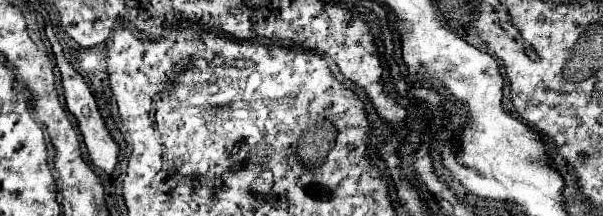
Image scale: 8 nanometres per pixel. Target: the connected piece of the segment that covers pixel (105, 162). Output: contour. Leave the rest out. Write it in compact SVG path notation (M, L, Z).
M51 45L52 51L58 63L58 69L62 73L62 87L64 87L64 99L66 99L66 107L68 111L76 117L78 121L78 127L80 127L80 133L84 137L84 143L86 143L86 149L88 149L88 155L90 155L90 161L94 163L94 167L106 175L112 175L114 173L114 167L118 163L118 145L114 143L114 139L110 137L102 117L100 117L100 111L96 107L96 101L88 89L88 85L84 83L82 75L76 73L72 69L72 65L66 61L66 57L63 53L61 45Z

